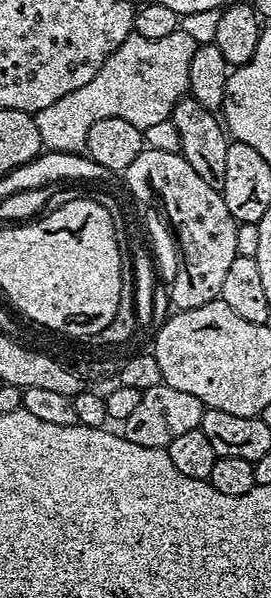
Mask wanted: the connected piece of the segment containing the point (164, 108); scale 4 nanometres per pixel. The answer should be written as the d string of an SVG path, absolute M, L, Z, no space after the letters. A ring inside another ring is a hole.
M180 31L165 35L165 39L145 39L132 32L117 51L107 56L101 71L97 71L85 87L61 95L57 103L49 103L49 107L41 107L41 111L34 113L43 149L52 153L82 154L87 147L89 127L101 119L120 117L141 130L168 120L175 102L188 92L189 63L196 48L193 39Z

